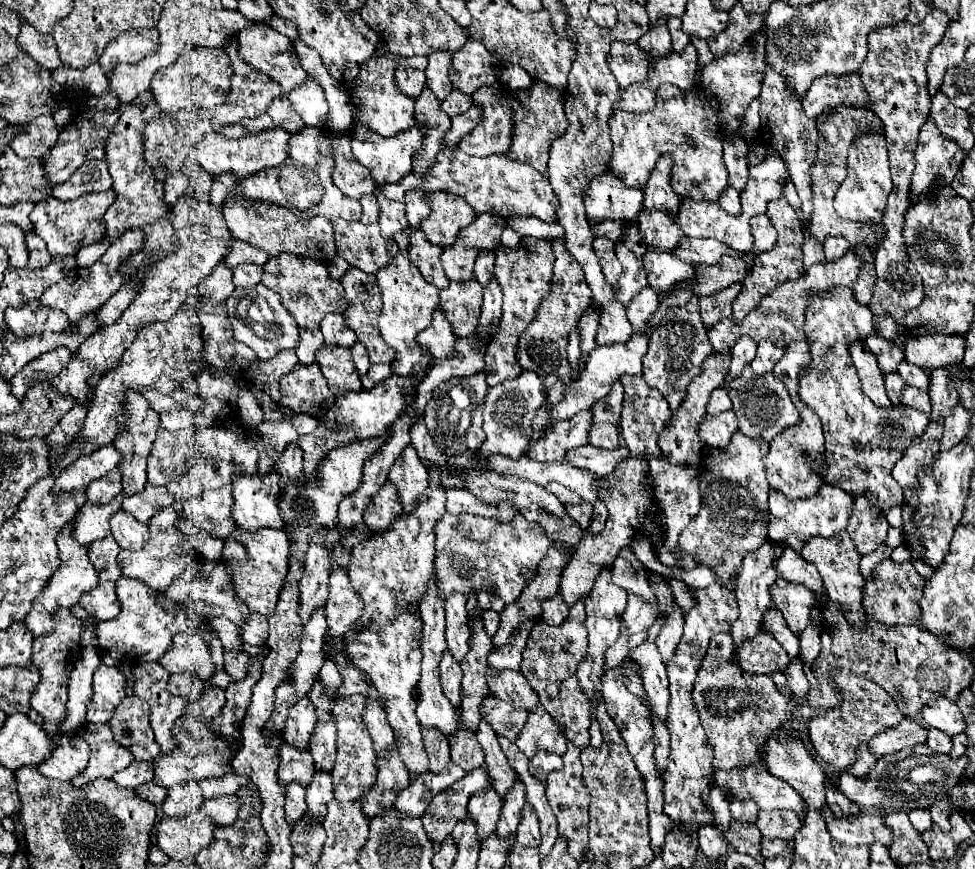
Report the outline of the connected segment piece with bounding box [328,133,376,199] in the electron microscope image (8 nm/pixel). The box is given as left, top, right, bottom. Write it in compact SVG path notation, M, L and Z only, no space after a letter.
M328 133L332 137L332 147L334 147L334 173L332 179L336 183L336 187L346 193L350 199L360 199L362 195L374 193L376 183L372 181L368 169L364 165L360 165L356 161L356 157L350 151L350 139L346 137L334 137L332 133Z

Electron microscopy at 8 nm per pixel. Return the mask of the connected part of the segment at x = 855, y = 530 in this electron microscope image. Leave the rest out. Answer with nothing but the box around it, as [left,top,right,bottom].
[846,497,888,555]

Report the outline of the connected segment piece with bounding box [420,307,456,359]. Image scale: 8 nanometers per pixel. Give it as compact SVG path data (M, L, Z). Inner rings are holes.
M440 307L436 309L436 317L432 319L432 325L424 329L424 333L420 333L420 343L428 347L434 359L448 359L454 351L454 341L456 337L452 337L452 327L448 325L448 321L444 321Z

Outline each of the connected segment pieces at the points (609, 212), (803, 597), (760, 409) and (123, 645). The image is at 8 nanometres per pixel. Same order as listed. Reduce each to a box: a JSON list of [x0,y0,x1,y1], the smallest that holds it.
[[584,171,644,221],[772,579,816,635],[728,367,800,441],[96,575,192,665]]

